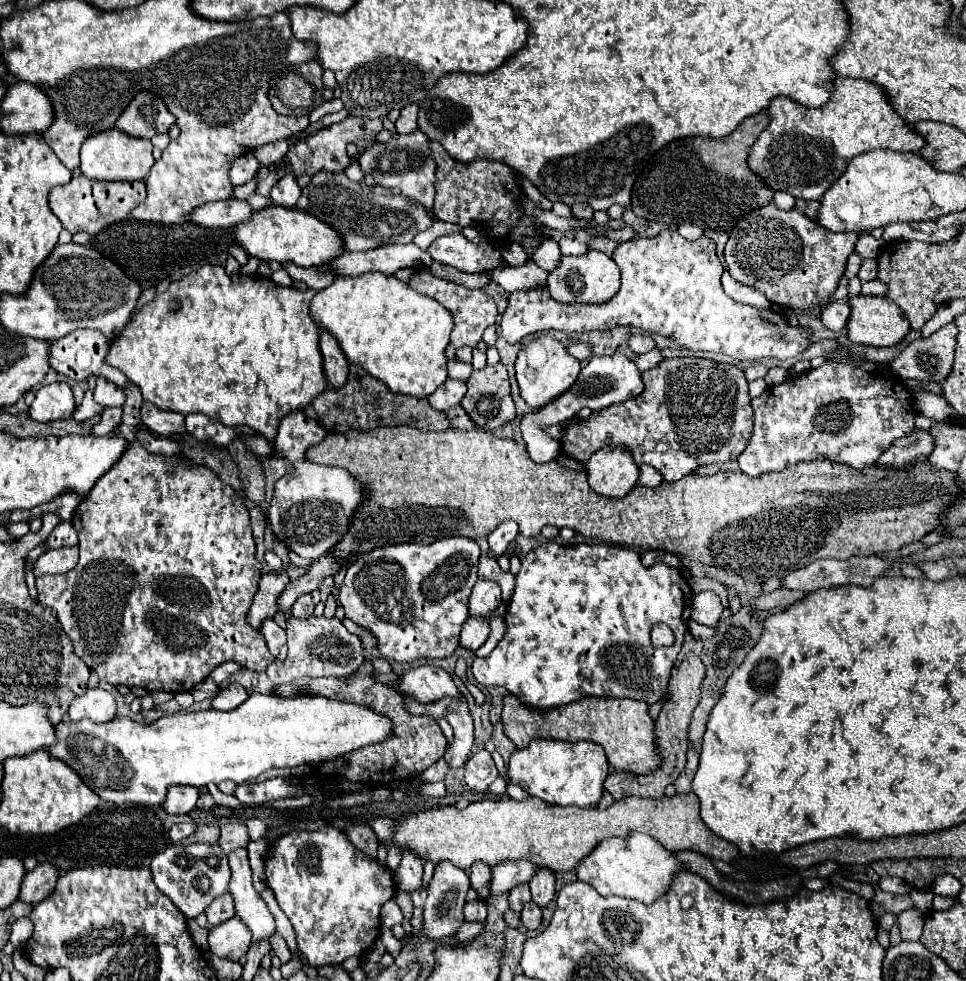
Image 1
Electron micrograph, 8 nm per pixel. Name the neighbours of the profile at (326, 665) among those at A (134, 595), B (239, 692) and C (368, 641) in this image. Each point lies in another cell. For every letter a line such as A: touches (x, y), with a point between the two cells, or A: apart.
A: touches (270, 664)
B: apart
C: touches (353, 633)

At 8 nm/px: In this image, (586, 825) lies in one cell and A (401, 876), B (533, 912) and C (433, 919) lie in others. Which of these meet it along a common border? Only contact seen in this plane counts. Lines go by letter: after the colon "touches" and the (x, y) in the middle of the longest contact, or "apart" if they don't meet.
A: touches (415, 852)
B: apart
C: touches (452, 863)

